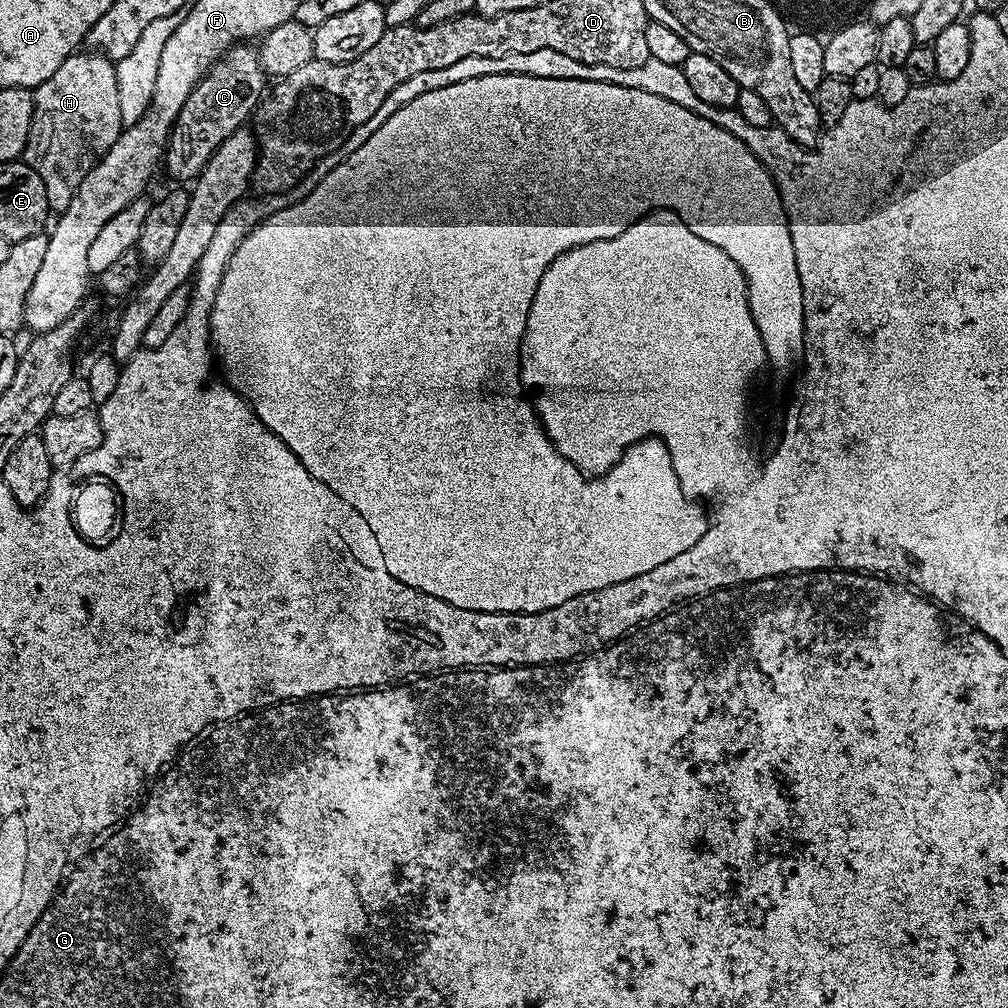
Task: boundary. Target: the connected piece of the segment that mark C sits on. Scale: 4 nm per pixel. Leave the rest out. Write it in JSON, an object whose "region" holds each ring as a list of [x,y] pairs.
{"region":[[[247,43],[236,44],[225,56],[213,62],[212,69],[196,83],[186,98],[168,138],[166,168],[168,164],[168,172],[174,179],[195,181],[224,141],[245,127],[244,119],[247,116],[249,119],[265,99],[264,80],[266,73],[260,53]]]}

